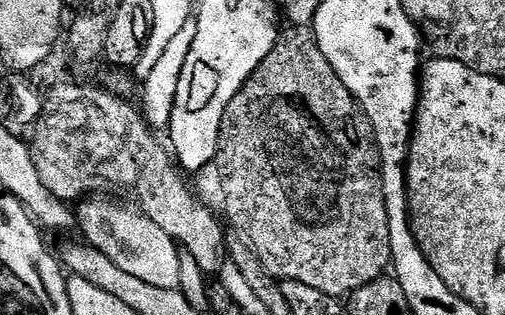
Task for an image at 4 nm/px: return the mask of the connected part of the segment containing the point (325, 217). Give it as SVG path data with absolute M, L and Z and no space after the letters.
M289 26L288 32L277 38L274 49L266 53L262 65L244 82L242 89L226 105L222 125L218 133L218 149L214 167L220 170L220 191L224 194L224 215L227 226L252 248L260 258L262 265L273 276L283 281L302 281L302 285L311 285L321 293L330 293L337 297L351 297L370 281L381 278L389 270L392 262L390 253L390 225L386 217L386 201L382 197L382 177L380 176L380 153L376 149L376 138L372 136L372 123L364 116L355 97L342 85L338 73L326 61L322 49L316 40L315 30L311 26Z

